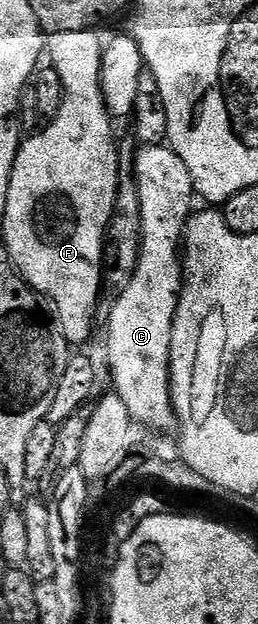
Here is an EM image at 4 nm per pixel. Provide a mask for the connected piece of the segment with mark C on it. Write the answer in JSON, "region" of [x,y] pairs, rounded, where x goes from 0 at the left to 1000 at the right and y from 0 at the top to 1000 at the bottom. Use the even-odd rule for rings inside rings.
{"region":[[[574,232],[535,240],[523,255],[523,285],[539,295],[539,313],[547,316],[547,357],[554,359],[554,401],[539,405],[539,420],[531,421],[531,434],[516,441],[500,460],[484,460],[484,468],[469,473],[469,479],[453,479],[453,486],[438,492],[438,498],[422,505],[422,511],[407,516],[415,527],[415,579],[430,583],[430,604],[446,609],[438,617],[442,628],[457,630],[469,639],[484,639],[484,652],[500,652],[500,665],[527,676],[539,675],[554,681],[574,681],[585,688],[647,688],[678,675],[678,655],[663,651],[663,630],[671,636],[671,619],[663,615],[663,532],[671,530],[671,511],[686,498],[686,486],[694,484],[694,471],[709,466],[709,421],[702,417],[702,388],[709,383],[709,370],[725,364],[725,349],[744,346],[740,316],[748,317],[748,298],[740,295],[740,282],[717,268],[717,261],[702,261],[702,255],[678,247],[659,236],[632,232]]]}

